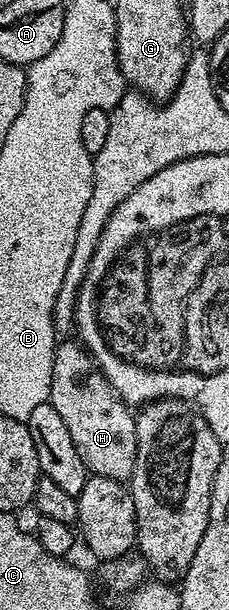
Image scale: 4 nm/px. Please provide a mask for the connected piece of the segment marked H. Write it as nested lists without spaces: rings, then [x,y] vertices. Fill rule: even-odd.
[[[72,338],[64,344],[62,341],[55,349],[49,402],[65,421],[73,446],[77,446],[77,454],[81,454],[81,462],[85,462],[90,475],[130,481],[133,466],[137,466],[136,413],[109,386],[78,339]]]

